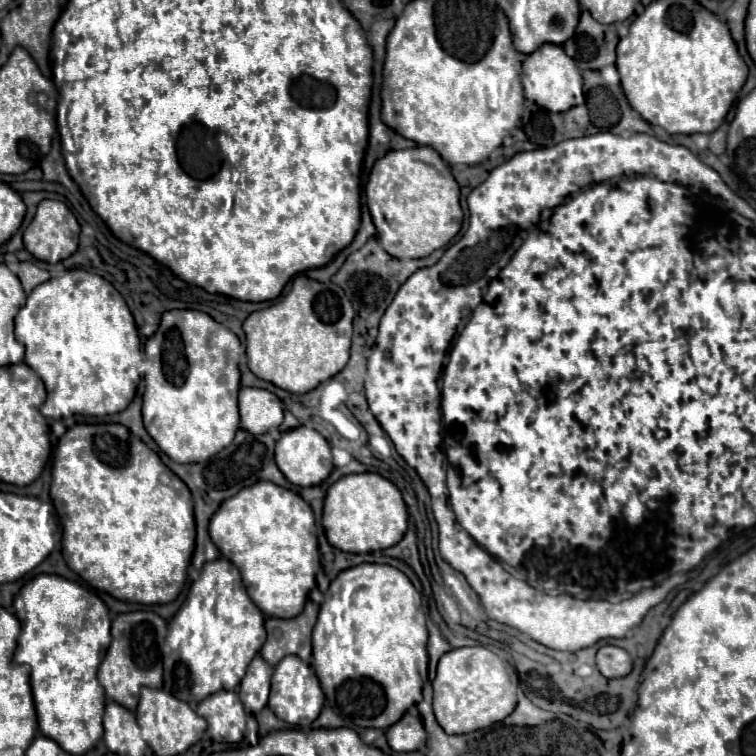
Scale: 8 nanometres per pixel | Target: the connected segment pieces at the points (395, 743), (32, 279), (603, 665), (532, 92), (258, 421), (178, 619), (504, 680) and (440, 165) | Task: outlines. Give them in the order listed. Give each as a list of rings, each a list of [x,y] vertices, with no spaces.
[[[408,711],[402,721],[386,729],[386,739],[394,751],[418,751],[426,741],[426,731],[420,717]]]
[[[26,261],[26,263],[20,263],[20,267],[18,267],[18,279],[20,279],[24,291],[30,293],[36,285],[48,281],[50,279],[50,273],[46,269],[40,269],[34,263],[28,263]]]
[[[604,645],[598,649],[598,655],[596,655],[596,663],[598,663],[598,669],[604,677],[608,679],[616,679],[616,677],[626,677],[634,663],[632,663],[632,657],[620,649],[620,647],[612,647],[612,645]]]
[[[542,45],[534,53],[530,53],[524,59],[522,65],[522,85],[528,101],[534,101],[536,105],[548,109],[548,111],[568,111],[570,107],[584,103],[584,91],[582,91],[582,75],[570,57],[566,57],[564,49],[560,45]]]
[[[242,387],[238,407],[240,407],[240,427],[254,435],[262,435],[270,429],[280,427],[284,417],[280,399],[264,389]]]
[[[224,557],[202,567],[200,579],[192,583],[184,605],[178,609],[168,627],[168,637],[161,648],[164,661],[164,691],[186,703],[200,703],[222,689],[236,691],[248,663],[256,657],[266,641],[264,615],[252,603],[240,579],[240,571]]]
[[[482,645],[460,647],[444,653],[438,661],[438,671],[432,686],[436,721],[450,735],[486,729],[508,717],[516,707],[516,693],[506,673],[504,659]]]
[[[432,147],[390,151],[378,159],[366,183],[366,203],[382,247],[398,259],[428,257],[432,251],[448,245],[460,231],[464,217],[460,187]]]

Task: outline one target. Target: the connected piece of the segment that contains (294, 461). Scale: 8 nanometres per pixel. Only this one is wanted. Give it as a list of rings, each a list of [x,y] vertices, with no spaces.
[[[304,425],[282,433],[280,441],[276,443],[276,465],[284,473],[284,477],[292,485],[298,485],[298,487],[320,485],[330,475],[330,471],[334,469],[328,441],[318,431],[308,429]]]

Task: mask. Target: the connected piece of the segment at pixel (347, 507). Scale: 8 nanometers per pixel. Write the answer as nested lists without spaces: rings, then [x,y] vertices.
[[[376,473],[344,475],[326,493],[322,525],[328,543],[348,553],[372,553],[396,545],[408,527],[408,511],[400,491]]]

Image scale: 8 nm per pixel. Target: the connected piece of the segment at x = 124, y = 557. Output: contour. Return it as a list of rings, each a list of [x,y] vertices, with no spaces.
[[[80,423],[68,429],[54,453],[50,497],[64,527],[64,559],[88,585],[106,591],[120,601],[142,605],[170,603],[178,597],[186,581],[186,569],[196,539],[192,495],[186,483],[124,425]]]

